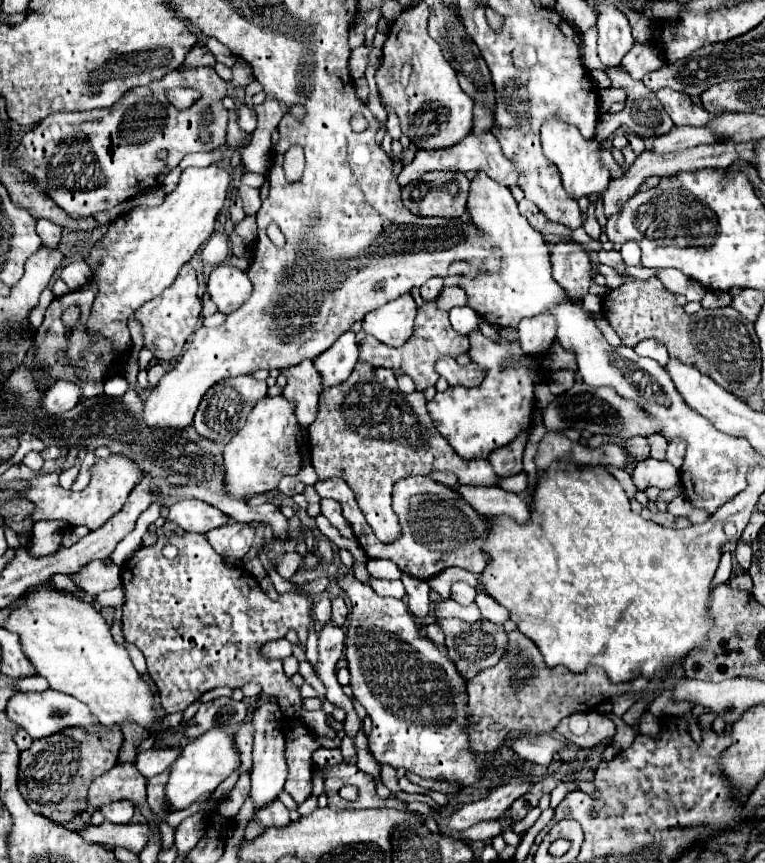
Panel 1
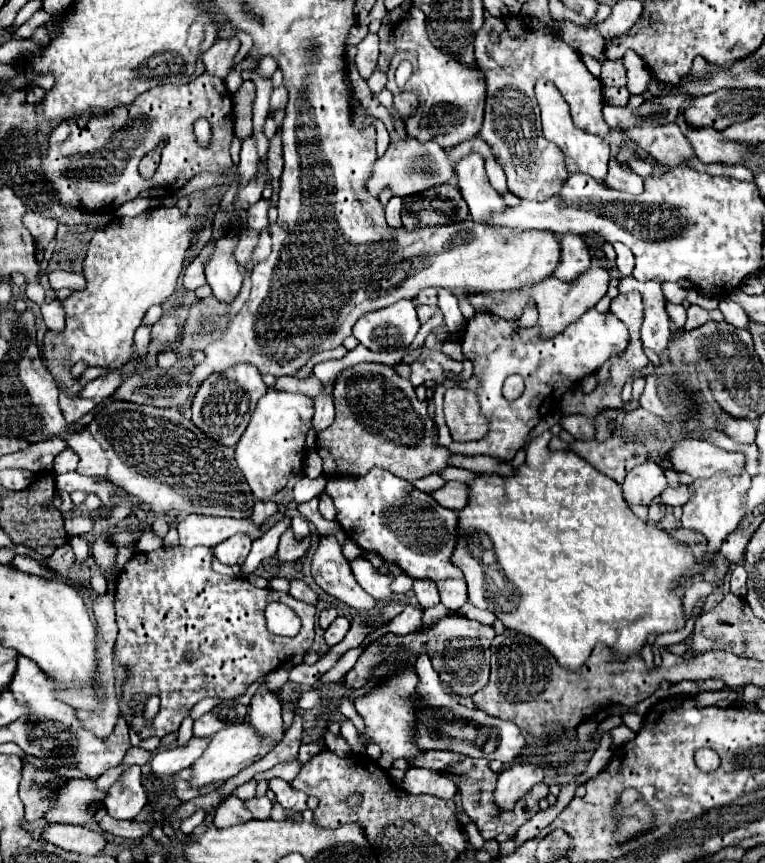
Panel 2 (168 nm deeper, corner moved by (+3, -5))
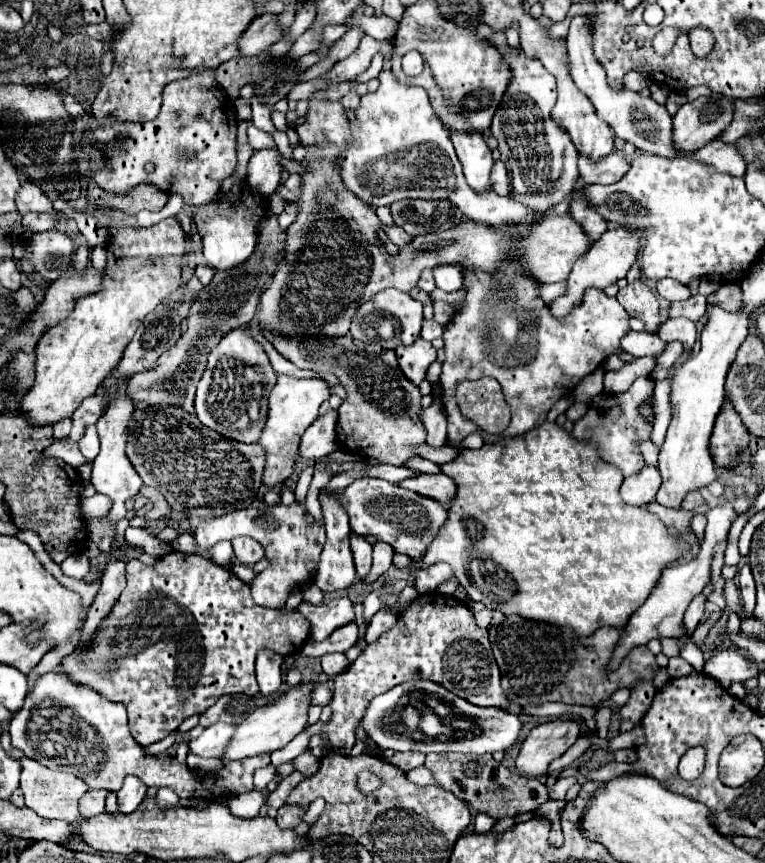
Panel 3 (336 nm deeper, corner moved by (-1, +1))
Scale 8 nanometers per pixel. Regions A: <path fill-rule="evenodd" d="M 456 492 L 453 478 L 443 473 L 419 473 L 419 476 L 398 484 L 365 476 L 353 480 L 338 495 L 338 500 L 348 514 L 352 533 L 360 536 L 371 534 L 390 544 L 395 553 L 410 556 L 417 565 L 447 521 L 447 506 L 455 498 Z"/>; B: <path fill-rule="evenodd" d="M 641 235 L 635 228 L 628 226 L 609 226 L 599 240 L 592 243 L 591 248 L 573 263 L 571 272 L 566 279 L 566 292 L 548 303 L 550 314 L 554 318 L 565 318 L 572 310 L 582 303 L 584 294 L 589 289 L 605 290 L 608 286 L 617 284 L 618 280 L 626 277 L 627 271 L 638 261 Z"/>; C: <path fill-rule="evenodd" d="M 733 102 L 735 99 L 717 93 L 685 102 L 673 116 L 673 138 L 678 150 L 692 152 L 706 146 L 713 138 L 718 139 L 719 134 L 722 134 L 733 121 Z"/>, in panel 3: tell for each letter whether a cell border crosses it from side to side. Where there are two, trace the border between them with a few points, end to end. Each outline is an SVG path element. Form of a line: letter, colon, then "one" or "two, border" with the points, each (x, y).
A: two, border (397, 485), (431, 497), (446, 506)
B: one
C: one

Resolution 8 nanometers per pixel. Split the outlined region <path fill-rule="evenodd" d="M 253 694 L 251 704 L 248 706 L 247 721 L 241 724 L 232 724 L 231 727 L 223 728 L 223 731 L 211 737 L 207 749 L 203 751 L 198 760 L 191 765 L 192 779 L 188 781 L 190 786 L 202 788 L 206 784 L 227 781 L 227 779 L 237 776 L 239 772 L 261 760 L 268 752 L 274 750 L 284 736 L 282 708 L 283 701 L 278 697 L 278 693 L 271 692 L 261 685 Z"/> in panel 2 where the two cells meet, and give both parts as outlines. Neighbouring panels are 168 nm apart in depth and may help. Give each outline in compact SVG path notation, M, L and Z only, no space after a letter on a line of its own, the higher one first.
M261 685L253 694L251 704L248 706L247 721L257 729L260 736L265 739L273 739L278 743L284 736L282 708L283 701L278 693L271 692Z
M249 721L223 728L223 731L217 732L211 737L203 755L191 765L192 779L188 781L188 784L195 788L202 788L206 784L221 782L221 780L227 781L227 779L237 776L239 772L242 772L251 764L261 760L268 752L274 750L277 744L276 740L265 739L264 736L260 736L257 729L249 724Z

